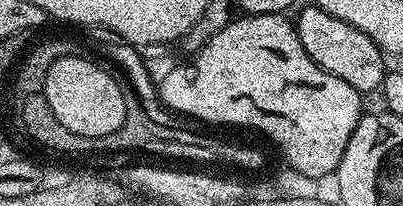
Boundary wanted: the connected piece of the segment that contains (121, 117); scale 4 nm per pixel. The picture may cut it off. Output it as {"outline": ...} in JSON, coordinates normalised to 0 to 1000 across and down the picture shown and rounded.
{"outline":[[[203,262],[164,267],[132,296],[102,451],[122,490],[132,568],[141,568],[161,626],[201,646],[201,665],[261,665],[318,592],[315,481],[303,413],[261,330],[206,282]]]}

